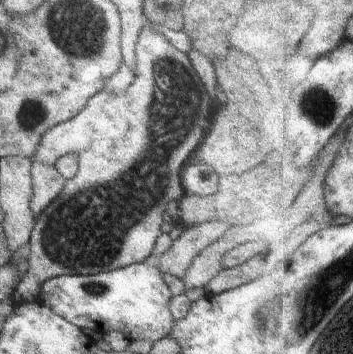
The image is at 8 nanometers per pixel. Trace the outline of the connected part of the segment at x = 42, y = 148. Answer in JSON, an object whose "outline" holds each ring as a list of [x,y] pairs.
{"outline":[[[150,22],[145,24],[135,46],[136,68],[132,84],[119,95],[113,95],[108,91],[102,90],[94,96],[91,96],[86,106],[76,116],[66,119],[64,122],[46,131],[42,135],[36,150],[31,156],[32,162],[44,163],[52,167],[61,156],[68,153],[76,153],[79,156],[79,171],[71,179],[65,182],[63,191],[36,217],[35,225],[29,240],[29,266],[27,272],[23,274],[16,286],[16,304],[22,303],[22,300],[26,302],[34,300],[39,295],[42,284],[60,275],[95,275],[96,273],[125,267],[132,263],[144,262],[146,257],[152,254],[156,240],[158,240],[158,236],[162,234],[160,230],[160,226],[162,226],[163,223],[162,218],[164,218],[162,214],[167,210],[168,203],[170,201],[178,202],[178,200],[186,194],[181,185],[181,168],[190,161],[190,156],[193,154],[193,151],[208,132],[206,126],[210,126],[210,120],[208,120],[206,116],[210,116],[212,102],[210,102],[208,92],[204,90],[204,84],[202,84],[200,78],[196,76],[196,72],[194,72],[194,68],[192,68],[188,56],[180,52],[175,46],[172,46],[164,35],[152,31],[149,28],[150,25]]]}

